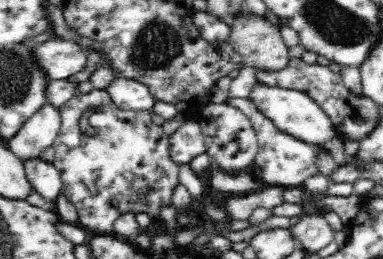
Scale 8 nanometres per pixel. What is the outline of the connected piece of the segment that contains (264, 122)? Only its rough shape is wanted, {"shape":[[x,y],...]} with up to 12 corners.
{"shape":[[251,98],[225,104],[252,122],[253,170],[267,186],[300,187],[318,147],[280,131]]}

